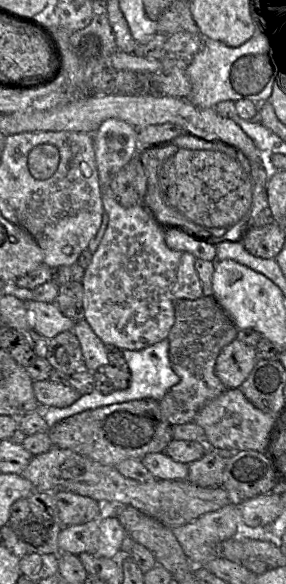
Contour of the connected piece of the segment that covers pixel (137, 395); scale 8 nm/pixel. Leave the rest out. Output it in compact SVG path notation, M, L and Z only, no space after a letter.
M164 339L141 350L122 350L122 352L131 372L131 383L129 387L124 390L115 390L108 395L104 395L99 391L94 390L89 394L80 396L80 398L70 406L63 408L43 408L43 415L49 428L65 418L78 414L82 411L95 409L101 406L145 398L161 401L166 392L179 382L179 376L171 368L168 339Z

